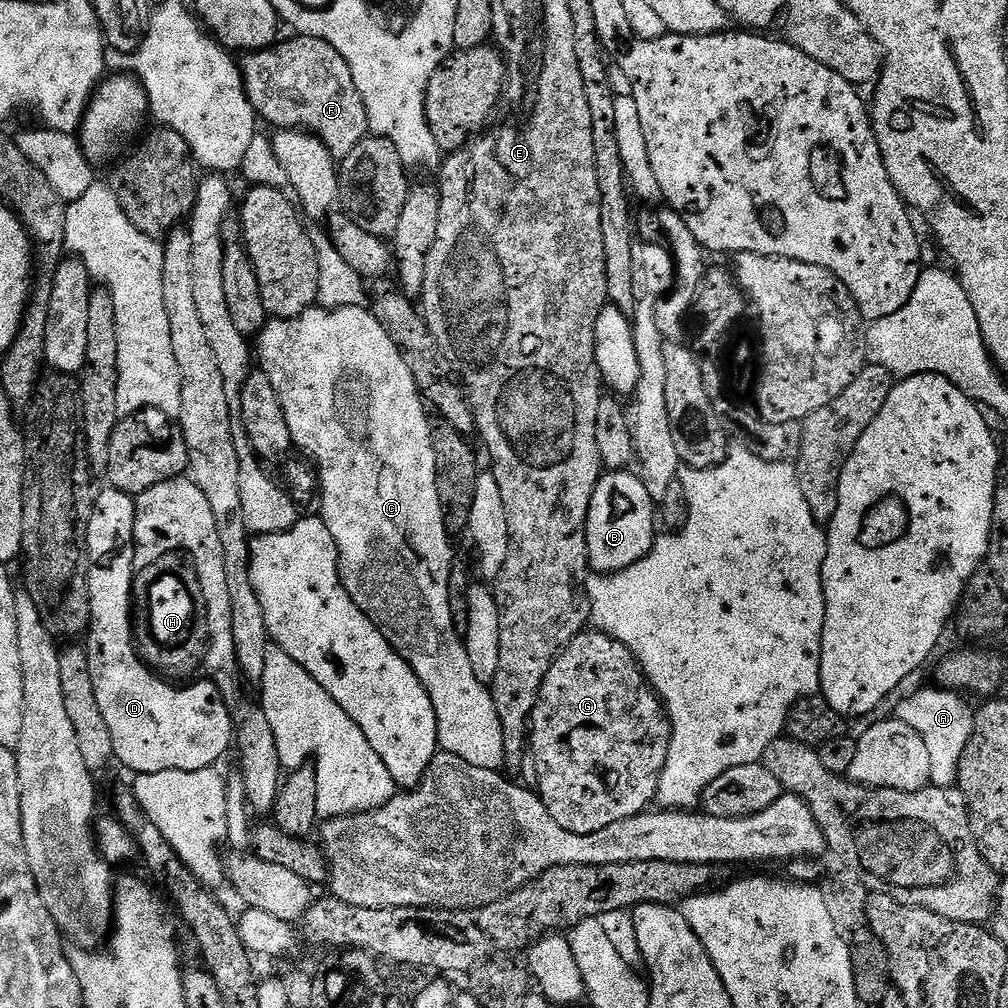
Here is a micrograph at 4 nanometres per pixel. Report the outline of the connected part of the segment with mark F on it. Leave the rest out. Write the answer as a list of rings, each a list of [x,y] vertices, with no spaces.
[[[303,34],[291,38],[243,57],[244,90],[263,123],[273,124],[276,130],[307,130],[327,146],[332,156],[343,158],[370,132],[364,99],[354,86],[354,74],[350,74],[346,58],[330,42]]]

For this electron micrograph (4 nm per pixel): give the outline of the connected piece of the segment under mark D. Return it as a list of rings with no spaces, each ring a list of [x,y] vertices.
[[[111,486],[105,487],[105,489],[105,492],[102,490],[96,492],[96,507],[90,518],[90,530],[88,531],[88,589],[90,590],[92,622],[88,625],[86,633],[86,647],[90,658],[90,678],[94,678],[94,694],[98,694],[98,706],[106,718],[106,727],[110,730],[110,738],[114,738],[116,760],[119,763],[124,763],[132,771],[132,774],[158,774],[162,770],[182,770],[187,773],[190,770],[202,770],[219,765],[219,760],[233,747],[234,729],[228,703],[224,701],[224,696],[216,689],[216,685],[211,682],[196,682],[191,686],[173,686],[167,679],[161,678],[155,671],[150,670],[149,665],[138,655],[138,648],[134,643],[134,601],[132,599],[132,577],[134,575],[134,554],[136,553],[136,544],[134,543],[136,502],[133,497],[126,495],[122,490]]]

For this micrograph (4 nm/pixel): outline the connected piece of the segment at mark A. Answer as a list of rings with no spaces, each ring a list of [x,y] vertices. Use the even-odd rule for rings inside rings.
[[[939,686],[920,688],[912,692],[894,712],[895,719],[906,722],[926,742],[926,751],[930,753],[930,781],[937,788],[951,788],[960,775],[960,759],[972,737],[974,730],[973,705],[963,700],[961,693]]]

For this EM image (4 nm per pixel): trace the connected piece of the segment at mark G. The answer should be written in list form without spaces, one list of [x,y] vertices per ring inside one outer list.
[[[585,630],[579,632],[563,652],[552,661],[550,670],[542,682],[540,701],[534,706],[530,721],[530,750],[538,762],[538,782],[540,787],[538,795],[543,800],[546,810],[550,810],[550,818],[562,826],[562,830],[570,830],[574,834],[594,834],[598,830],[606,830],[606,826],[614,826],[614,822],[622,822],[626,818],[639,816],[649,807],[648,803],[656,800],[656,791],[662,770],[666,766],[666,758],[672,741],[672,724],[668,721],[668,714],[664,701],[652,691],[651,684],[644,676],[640,664],[630,654],[622,642],[618,642],[613,636],[607,636],[604,632]]]

